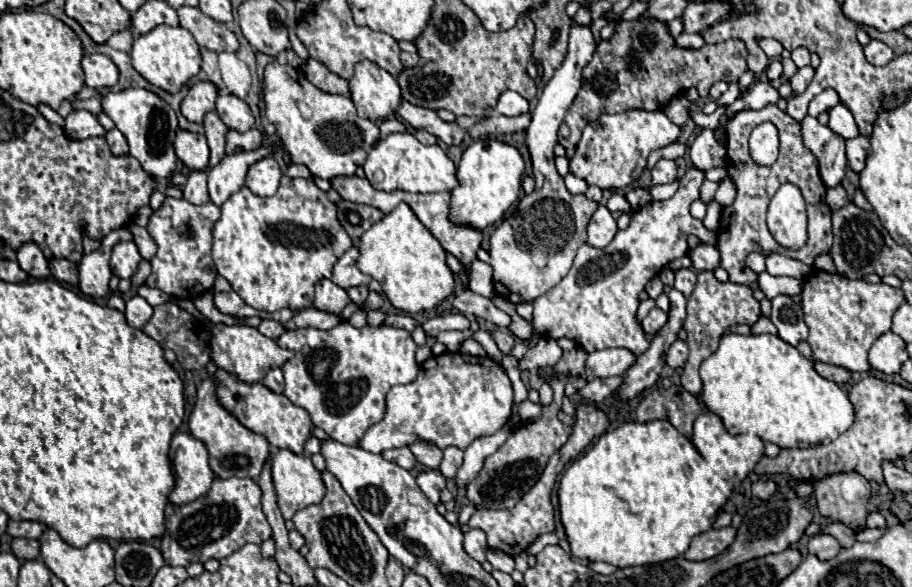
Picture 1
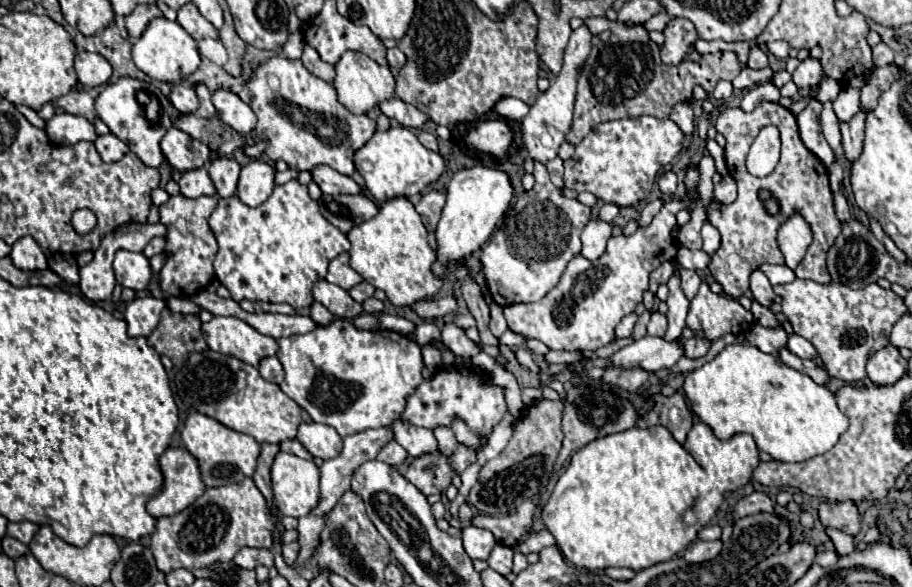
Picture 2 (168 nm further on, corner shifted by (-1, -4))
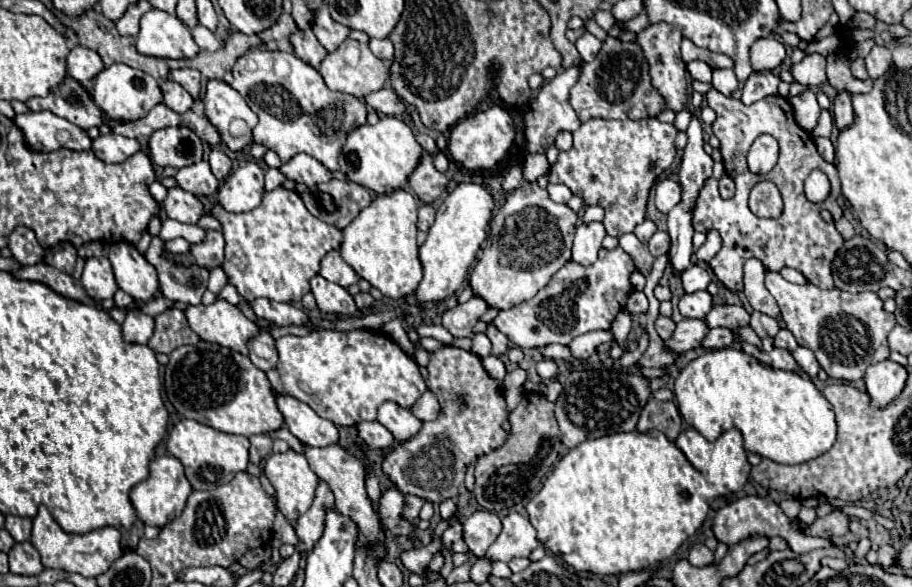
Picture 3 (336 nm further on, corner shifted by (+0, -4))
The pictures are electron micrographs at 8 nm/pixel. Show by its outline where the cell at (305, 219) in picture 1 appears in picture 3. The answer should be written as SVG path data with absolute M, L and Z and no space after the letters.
M283 186L265 192L261 206L247 214L231 214L225 208L219 208L219 204L213 204L209 214L221 222L221 232L225 236L225 260L221 268L227 274L227 282L237 288L243 300L255 300L263 296L275 302L289 302L299 306L301 298L309 292L309 280L319 274L321 258L327 252L339 248L343 242L343 234L339 228L311 216L301 196L295 190L287 190Z

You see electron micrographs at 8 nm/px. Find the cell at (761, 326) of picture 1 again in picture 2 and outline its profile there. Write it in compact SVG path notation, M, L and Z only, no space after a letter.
M752 324L752 328L746 332L746 340L762 352L774 354L776 350L786 346L788 334L784 332L784 328L764 328L760 324Z

